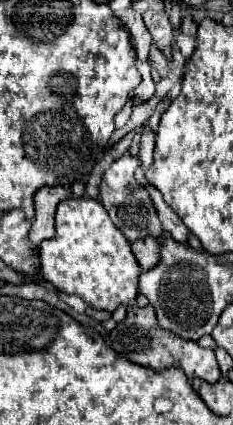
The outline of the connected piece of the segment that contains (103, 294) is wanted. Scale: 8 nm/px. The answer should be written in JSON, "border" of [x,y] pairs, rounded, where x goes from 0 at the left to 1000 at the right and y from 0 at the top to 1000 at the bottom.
{"border":[[[283,468],[240,492],[240,553],[172,572],[172,642],[249,685],[352,699],[386,722],[489,732],[515,713],[558,718],[592,694],[601,624],[567,600],[558,576],[472,520],[446,482],[412,468]]]}

